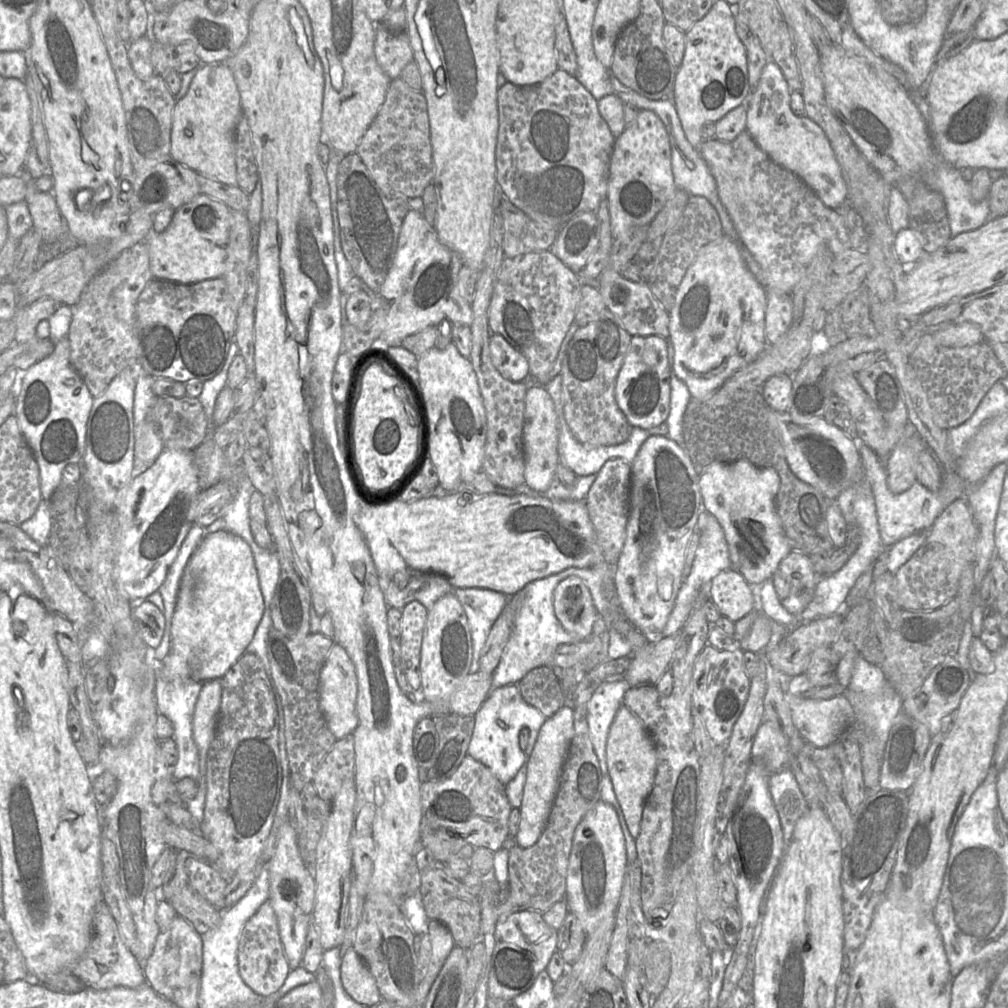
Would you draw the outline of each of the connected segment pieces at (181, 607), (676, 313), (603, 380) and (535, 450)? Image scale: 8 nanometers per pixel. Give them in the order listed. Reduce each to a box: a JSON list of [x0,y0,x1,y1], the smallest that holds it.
[[164,530,264,682],[669,235,768,398],[560,308,632,445],[523,385,559,492]]

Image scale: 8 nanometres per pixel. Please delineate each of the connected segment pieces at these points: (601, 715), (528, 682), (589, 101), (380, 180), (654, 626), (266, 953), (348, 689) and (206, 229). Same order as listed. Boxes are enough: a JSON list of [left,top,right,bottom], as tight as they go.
[[587,679,630,776],[517,667,566,718],[495,69,616,226],[356,78,434,197],[614,435,703,636],[238,900,290,996],[318,643,358,740],[145,194,231,284]]

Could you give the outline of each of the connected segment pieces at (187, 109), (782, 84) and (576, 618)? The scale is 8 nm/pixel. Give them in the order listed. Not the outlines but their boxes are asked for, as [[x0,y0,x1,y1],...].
[[169,64,242,186],[746,62,847,209],[553,576,599,639]]

